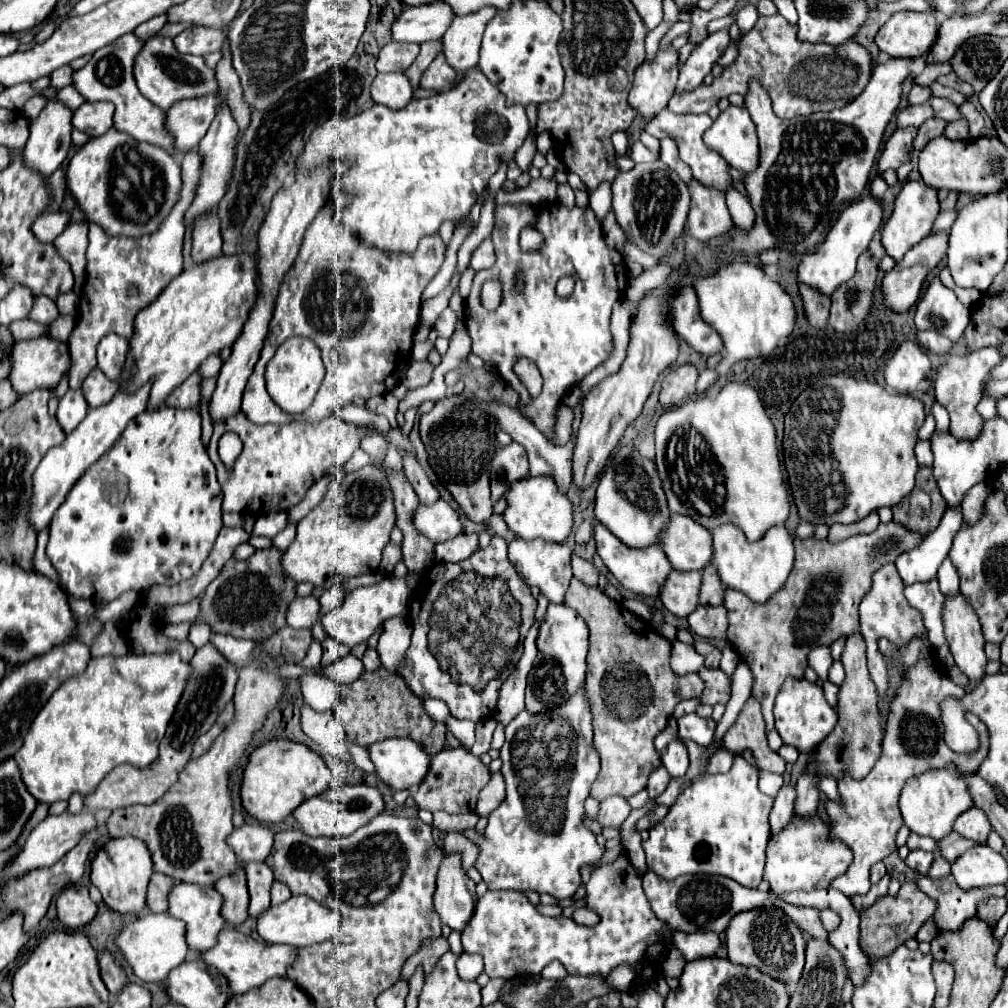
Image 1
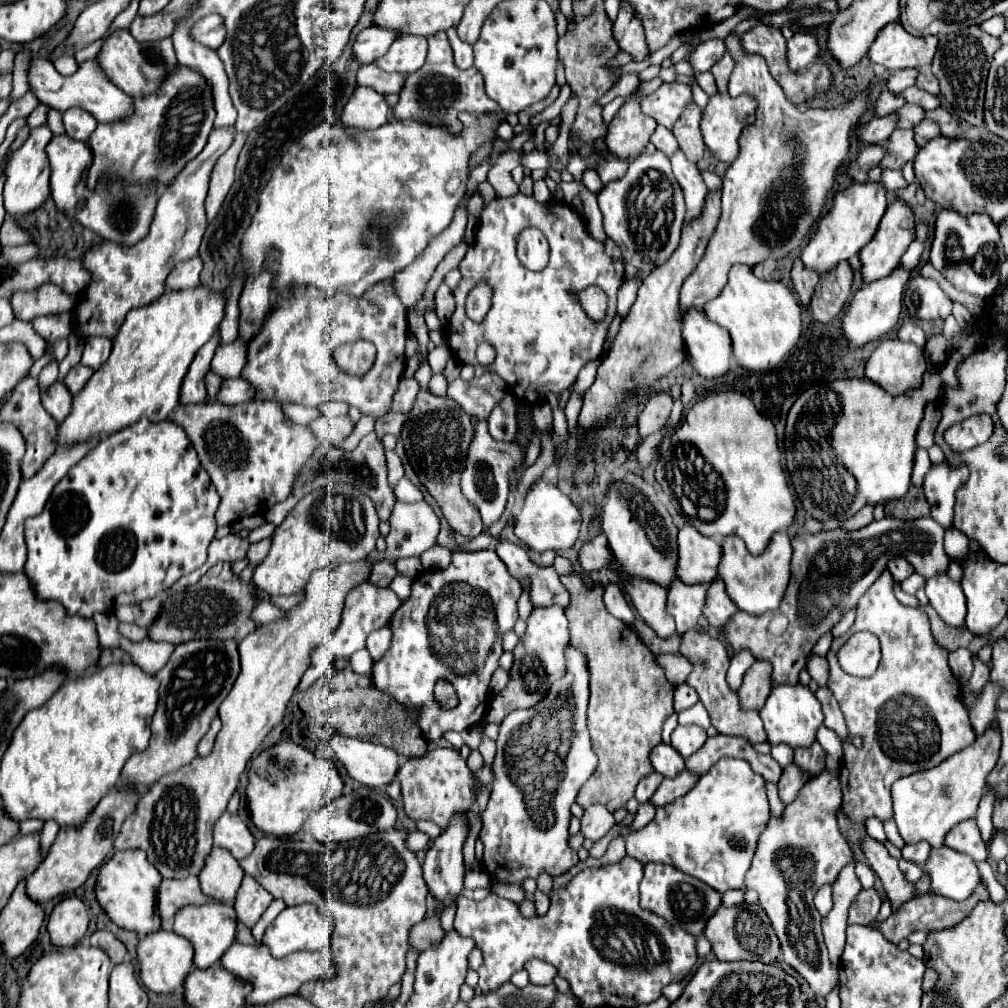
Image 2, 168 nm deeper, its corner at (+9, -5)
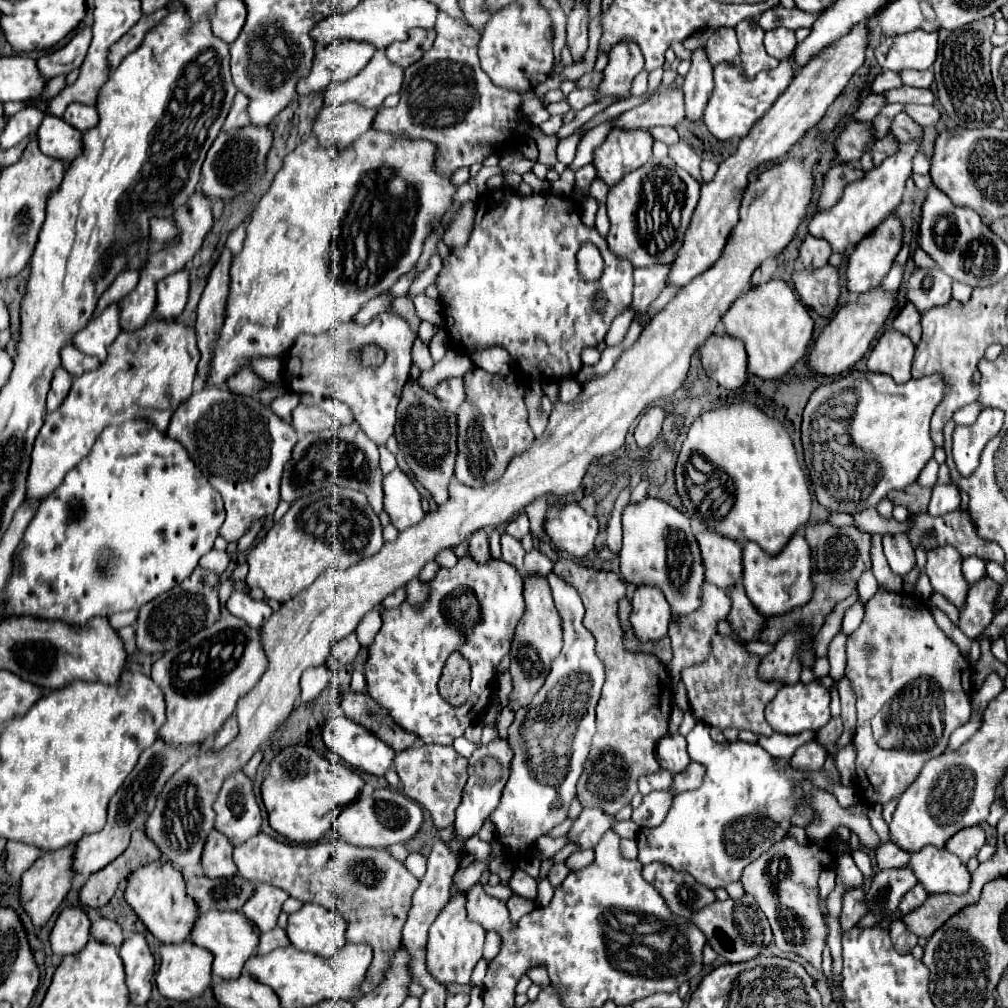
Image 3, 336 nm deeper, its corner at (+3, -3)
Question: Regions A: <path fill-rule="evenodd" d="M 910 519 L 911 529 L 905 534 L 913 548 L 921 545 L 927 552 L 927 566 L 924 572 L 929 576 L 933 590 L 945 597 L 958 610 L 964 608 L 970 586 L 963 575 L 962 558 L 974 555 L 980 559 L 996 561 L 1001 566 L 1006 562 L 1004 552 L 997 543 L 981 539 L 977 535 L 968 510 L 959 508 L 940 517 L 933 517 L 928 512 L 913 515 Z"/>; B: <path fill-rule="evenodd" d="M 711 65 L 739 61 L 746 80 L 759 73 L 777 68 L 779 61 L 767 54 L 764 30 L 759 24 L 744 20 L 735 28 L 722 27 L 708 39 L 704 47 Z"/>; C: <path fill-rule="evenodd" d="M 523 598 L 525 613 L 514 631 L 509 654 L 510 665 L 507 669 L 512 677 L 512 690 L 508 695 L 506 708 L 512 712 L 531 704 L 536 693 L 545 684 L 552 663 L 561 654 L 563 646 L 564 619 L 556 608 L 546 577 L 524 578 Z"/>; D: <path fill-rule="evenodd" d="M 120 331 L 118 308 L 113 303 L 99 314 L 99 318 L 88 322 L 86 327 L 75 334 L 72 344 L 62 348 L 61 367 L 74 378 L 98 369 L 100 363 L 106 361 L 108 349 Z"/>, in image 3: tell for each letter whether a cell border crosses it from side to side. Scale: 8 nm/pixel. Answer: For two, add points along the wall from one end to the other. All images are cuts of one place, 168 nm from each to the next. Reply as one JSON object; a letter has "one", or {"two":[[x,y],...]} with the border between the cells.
{"A":{"two":[[927,552],[931,548],[950,544],[961,558]]},"B":{"two":[[735,28],[735,36],[739,47],[738,60]]},"C":"one","D":{"two":[[72,345],[87,354],[93,355],[100,362]]}}

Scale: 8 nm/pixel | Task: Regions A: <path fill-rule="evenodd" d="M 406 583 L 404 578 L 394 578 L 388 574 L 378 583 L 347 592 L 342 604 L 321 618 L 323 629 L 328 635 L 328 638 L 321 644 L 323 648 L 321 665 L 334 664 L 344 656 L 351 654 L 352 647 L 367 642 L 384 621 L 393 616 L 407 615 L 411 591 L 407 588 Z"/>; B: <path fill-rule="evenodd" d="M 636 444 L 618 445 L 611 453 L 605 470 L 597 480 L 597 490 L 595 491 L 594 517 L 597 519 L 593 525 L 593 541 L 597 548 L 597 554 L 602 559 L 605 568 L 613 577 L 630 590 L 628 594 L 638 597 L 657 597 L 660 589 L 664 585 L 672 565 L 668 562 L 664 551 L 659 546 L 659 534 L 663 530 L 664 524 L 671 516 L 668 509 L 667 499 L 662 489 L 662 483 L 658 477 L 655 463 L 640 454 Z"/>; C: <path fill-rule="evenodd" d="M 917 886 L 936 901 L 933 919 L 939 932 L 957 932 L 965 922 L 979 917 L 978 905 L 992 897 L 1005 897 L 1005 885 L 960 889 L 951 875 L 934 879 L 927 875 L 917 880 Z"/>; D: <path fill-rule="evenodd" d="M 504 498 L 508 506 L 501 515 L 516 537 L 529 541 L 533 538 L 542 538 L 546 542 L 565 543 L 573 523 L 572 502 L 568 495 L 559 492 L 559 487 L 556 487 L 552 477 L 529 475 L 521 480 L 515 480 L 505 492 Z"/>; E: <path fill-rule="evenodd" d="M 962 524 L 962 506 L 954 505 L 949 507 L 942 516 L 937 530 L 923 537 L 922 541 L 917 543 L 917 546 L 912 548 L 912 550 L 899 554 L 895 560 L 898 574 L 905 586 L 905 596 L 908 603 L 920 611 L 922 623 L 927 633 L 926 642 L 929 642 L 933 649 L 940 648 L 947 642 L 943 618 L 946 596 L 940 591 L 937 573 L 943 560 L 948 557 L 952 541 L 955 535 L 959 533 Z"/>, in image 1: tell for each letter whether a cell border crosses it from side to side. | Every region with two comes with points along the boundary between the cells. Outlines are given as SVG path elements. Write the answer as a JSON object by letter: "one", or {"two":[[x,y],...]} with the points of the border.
{"A":{"two":[[328,637],[334,637],[350,649]]},"B":{"two":[[597,521],[630,547],[645,547],[652,543],[658,544]]},"C":"one","D":"one","E":{"two":[[936,578],[918,581],[905,587]]}}

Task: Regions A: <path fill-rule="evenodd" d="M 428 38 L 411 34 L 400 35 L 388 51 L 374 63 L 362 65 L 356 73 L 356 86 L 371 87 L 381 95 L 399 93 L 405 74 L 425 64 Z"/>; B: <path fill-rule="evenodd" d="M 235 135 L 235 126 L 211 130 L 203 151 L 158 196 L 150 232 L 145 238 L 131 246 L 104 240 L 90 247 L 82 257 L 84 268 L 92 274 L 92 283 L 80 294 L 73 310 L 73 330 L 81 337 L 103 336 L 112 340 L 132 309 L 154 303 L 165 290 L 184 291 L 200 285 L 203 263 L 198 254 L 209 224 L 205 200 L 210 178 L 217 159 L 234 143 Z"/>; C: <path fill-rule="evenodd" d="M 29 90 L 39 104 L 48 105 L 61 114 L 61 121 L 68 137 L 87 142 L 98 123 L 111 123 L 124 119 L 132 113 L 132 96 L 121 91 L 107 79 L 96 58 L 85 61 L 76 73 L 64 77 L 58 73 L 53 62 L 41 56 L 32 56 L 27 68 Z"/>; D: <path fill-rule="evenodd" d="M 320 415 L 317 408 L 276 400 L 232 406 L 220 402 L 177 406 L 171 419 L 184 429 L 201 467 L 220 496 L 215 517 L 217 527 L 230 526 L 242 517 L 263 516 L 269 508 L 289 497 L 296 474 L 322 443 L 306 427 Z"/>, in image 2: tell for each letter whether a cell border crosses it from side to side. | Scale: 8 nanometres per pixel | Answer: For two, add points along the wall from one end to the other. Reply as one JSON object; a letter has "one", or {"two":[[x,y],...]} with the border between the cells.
{"A":{"two":[[374,61],[386,72],[400,72],[404,74]]},"B":{"two":[[197,256],[195,255],[190,259],[179,262],[169,272],[164,282],[166,289]]},"C":{"two":[[61,115],[69,107],[80,107],[86,110],[98,122]]},"D":{"two":[[282,402],[280,406],[282,412],[292,422],[305,426]]}}

